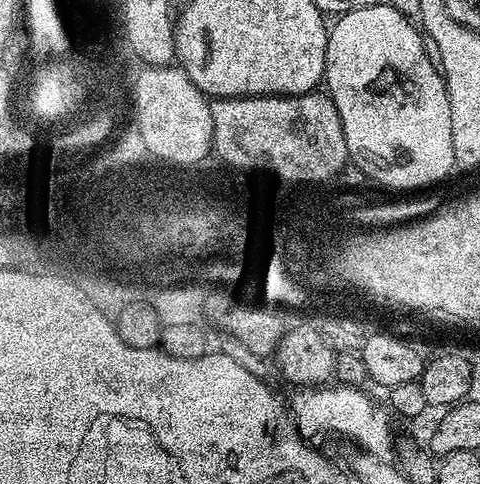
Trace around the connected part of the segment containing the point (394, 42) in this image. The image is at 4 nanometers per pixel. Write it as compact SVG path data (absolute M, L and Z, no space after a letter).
M386 2L345 12L337 20L336 25L328 28L323 83L328 84L326 96L338 110L346 134L349 161L358 165L369 181L377 180L388 188L424 190L427 184L446 179L456 164L450 98L441 69L430 55L417 25Z

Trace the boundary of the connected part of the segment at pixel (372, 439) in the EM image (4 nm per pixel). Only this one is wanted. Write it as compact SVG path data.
M348 384L331 386L300 386L295 389L290 403L292 423L301 436L309 442L316 442L319 436L341 436L344 440L353 440L357 449L370 456L383 457L384 452L393 451L392 424L388 421L389 411L379 408L360 388L351 388Z

